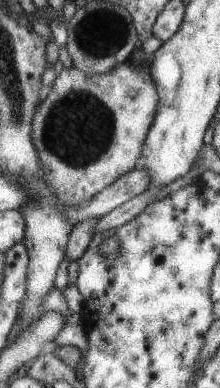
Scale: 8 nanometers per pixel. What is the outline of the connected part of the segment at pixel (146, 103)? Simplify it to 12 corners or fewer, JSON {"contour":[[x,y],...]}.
{"contour":[[148,64],[63,68],[33,122],[71,206],[139,166]]}

